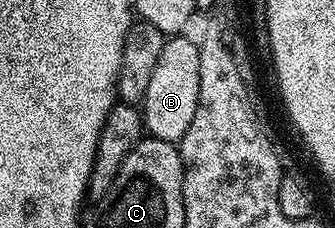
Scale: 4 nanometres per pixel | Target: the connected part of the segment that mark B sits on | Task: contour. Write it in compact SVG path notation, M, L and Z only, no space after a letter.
M171 36L161 48L161 57L153 68L153 76L149 80L149 92L145 92L141 103L141 113L146 133L153 138L166 142L180 143L185 132L189 132L189 124L193 124L193 115L197 113L197 92L201 88L201 56L198 45L184 36Z

